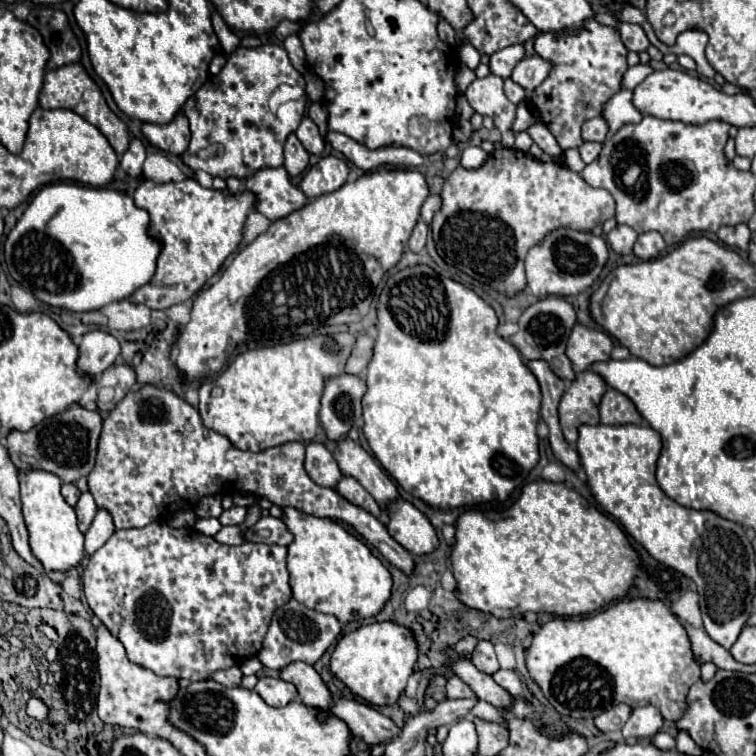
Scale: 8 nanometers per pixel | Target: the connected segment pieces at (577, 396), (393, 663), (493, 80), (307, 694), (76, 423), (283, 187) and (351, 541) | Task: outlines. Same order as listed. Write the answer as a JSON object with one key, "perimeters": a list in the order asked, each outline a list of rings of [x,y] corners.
{"perimeters":[[[[581,371],[569,383],[569,389],[559,403],[559,419],[565,441],[575,447],[577,443],[577,425],[579,423],[599,423],[599,401],[607,385],[601,375],[593,371]]],[[[371,623],[341,637],[331,655],[329,669],[353,695],[381,707],[393,705],[401,697],[409,675],[415,671],[415,663],[417,643],[409,629],[395,623]]],[[[497,75],[475,79],[465,89],[465,99],[477,113],[493,117],[495,127],[503,133],[501,143],[505,147],[513,147],[515,135],[511,133],[511,125],[515,121],[515,105],[505,97],[503,79]]],[[[291,663],[281,671],[281,679],[289,681],[297,687],[297,695],[303,705],[315,707],[319,719],[329,717],[329,709],[333,707],[333,697],[323,683],[323,679],[317,675],[317,671],[307,663]]],[[[73,405],[67,411],[41,421],[29,431],[11,429],[7,435],[7,451],[17,471],[41,469],[57,475],[63,483],[75,483],[79,477],[89,475],[95,465],[99,433],[101,415],[97,411],[87,411],[81,405]]],[[[285,167],[261,169],[245,183],[245,189],[257,197],[257,211],[271,221],[287,217],[309,203],[303,191],[289,181]]],[[[293,507],[283,511],[283,521],[295,535],[287,555],[293,597],[313,611],[337,617],[341,623],[377,615],[391,597],[391,573],[369,547],[331,519],[319,519]]]]}

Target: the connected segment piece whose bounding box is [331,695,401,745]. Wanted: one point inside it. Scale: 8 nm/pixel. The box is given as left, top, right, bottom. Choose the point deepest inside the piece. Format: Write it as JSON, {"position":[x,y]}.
{"position":[368,724]}

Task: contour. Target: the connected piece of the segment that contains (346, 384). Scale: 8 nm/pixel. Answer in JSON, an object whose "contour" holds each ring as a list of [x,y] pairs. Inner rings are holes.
{"contour":[[[339,375],[325,383],[319,421],[327,439],[347,439],[351,427],[361,427],[361,399],[365,395],[365,383],[355,375]]]}

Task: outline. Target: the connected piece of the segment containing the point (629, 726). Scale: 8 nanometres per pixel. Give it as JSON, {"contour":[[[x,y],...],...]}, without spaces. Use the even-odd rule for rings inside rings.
{"contour":[[[651,705],[637,707],[633,709],[629,721],[623,727],[623,737],[635,737],[635,739],[653,737],[655,733],[659,733],[661,725],[663,725],[663,717],[657,707]]]}

